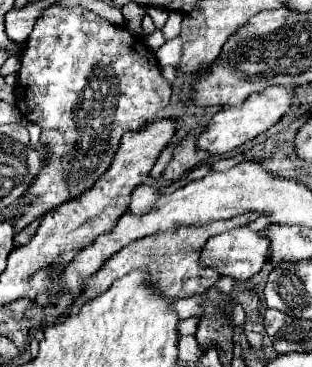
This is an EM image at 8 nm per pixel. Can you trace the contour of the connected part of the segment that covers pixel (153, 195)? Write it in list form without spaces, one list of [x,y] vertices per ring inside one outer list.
[[[139,185],[139,187],[135,187],[133,189],[133,193],[131,193],[131,205],[129,205],[129,213],[133,213],[133,215],[141,215],[141,213],[147,213],[153,205],[155,205],[155,201],[157,201],[157,197],[159,197],[159,193],[157,193],[157,189],[155,187],[149,187],[149,185]]]

